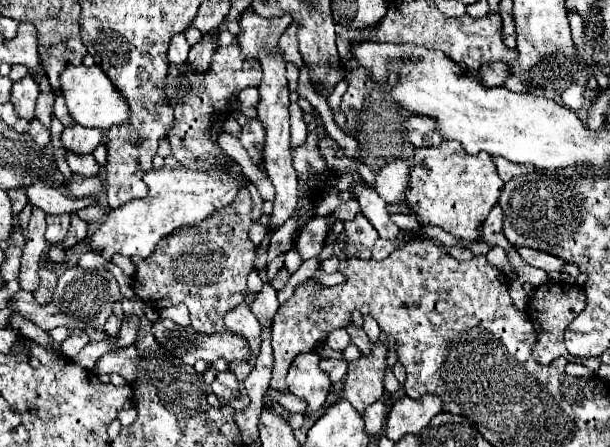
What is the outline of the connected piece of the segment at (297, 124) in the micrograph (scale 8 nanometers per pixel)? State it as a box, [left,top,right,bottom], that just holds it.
[289,103,307,149]

